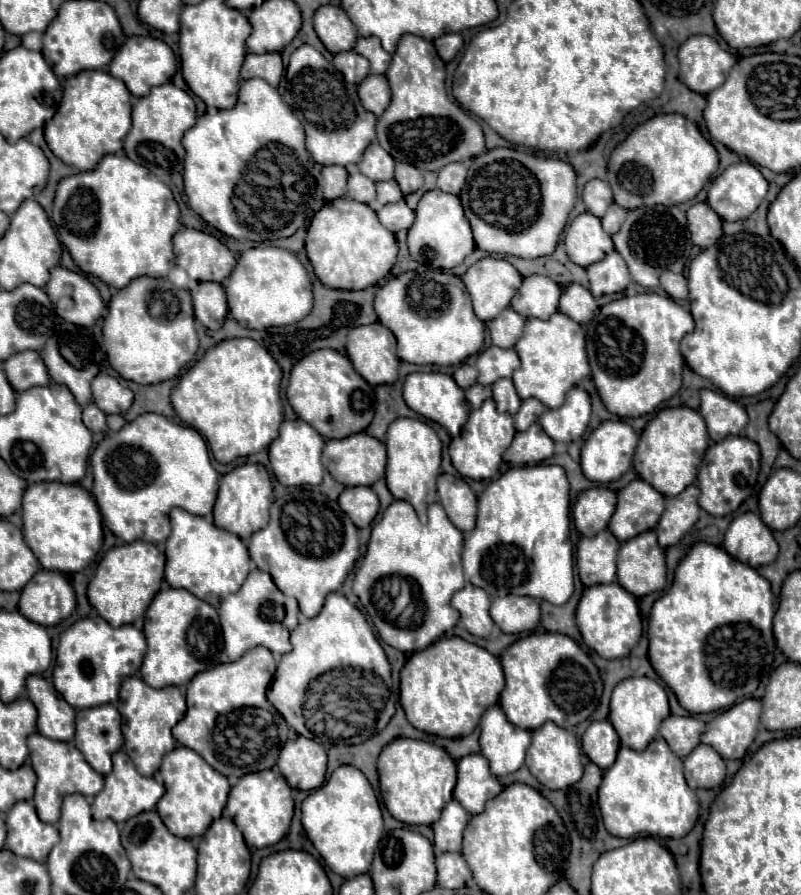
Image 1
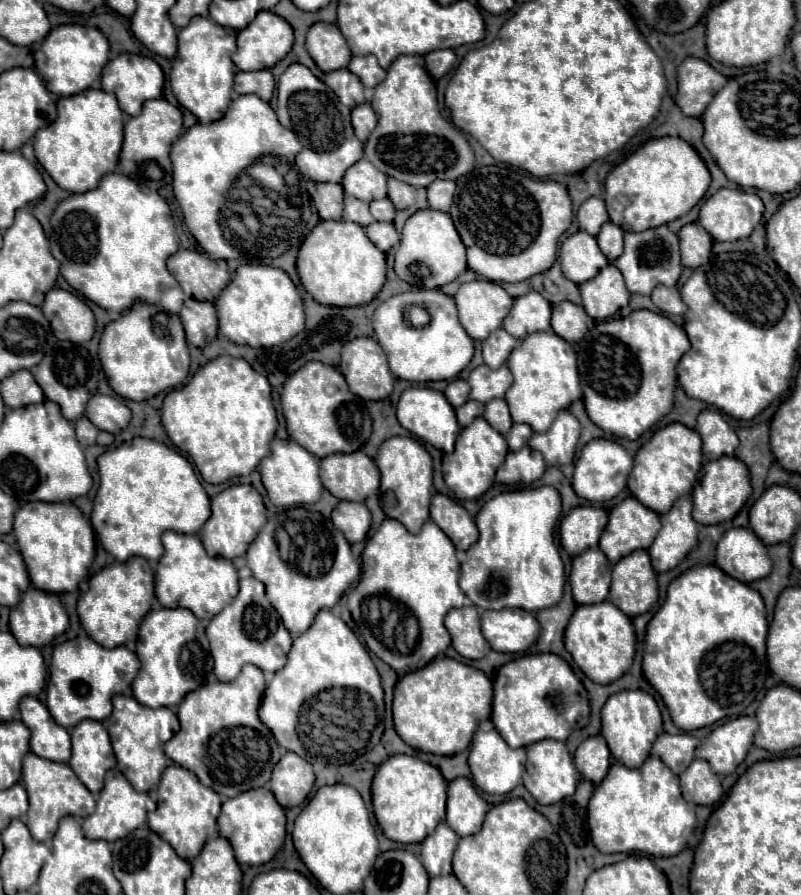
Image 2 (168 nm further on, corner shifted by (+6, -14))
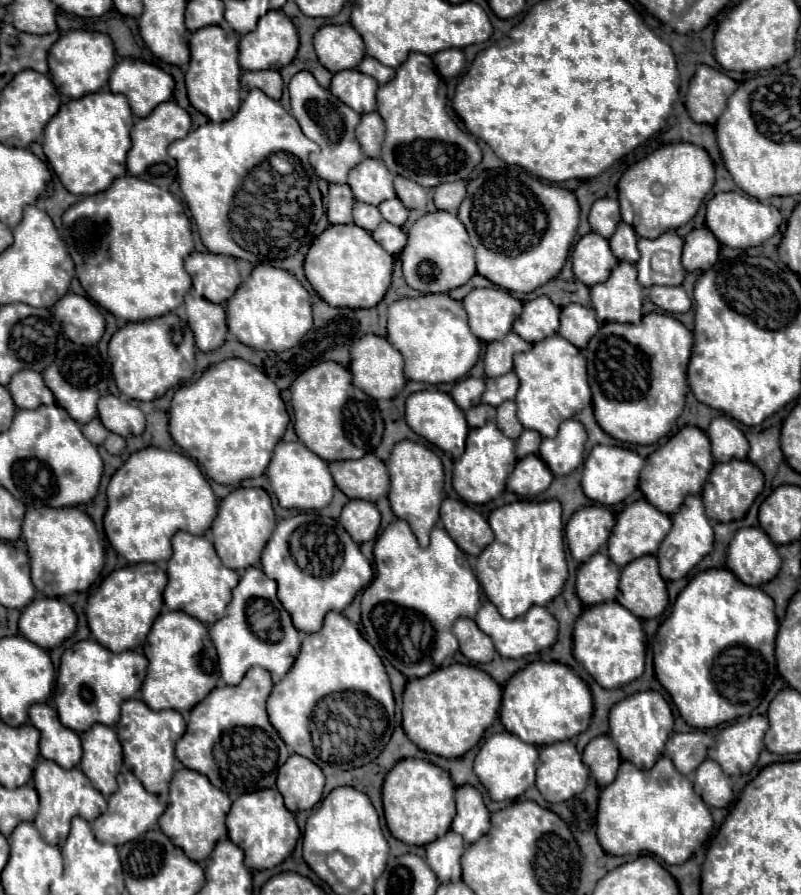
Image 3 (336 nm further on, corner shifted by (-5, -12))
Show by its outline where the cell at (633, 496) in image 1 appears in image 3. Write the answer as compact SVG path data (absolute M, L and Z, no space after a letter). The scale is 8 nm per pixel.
M646 499L634 501L632 505L628 505L628 507L618 515L616 527L614 527L614 531L612 531L610 539L608 539L608 555L610 555L610 559L612 559L616 565L624 567L624 565L628 565L630 561L638 559L638 557L642 557L642 555L646 555L646 553L656 555L658 545L662 543L662 539L664 539L666 533L670 531L670 525L672 525L672 519L670 519L666 513L654 509Z

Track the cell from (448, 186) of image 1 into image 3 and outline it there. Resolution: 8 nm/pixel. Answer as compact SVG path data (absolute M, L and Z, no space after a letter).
M454 181L450 185L438 185L434 189L434 203L442 211L456 213L458 205L464 201L464 197L466 197L466 183L464 181Z

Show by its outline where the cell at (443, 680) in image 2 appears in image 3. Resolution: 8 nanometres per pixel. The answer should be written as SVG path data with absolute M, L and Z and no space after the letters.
M452 663L448 667L436 669L424 679L414 679L406 685L402 727L410 741L422 751L448 759L462 757L480 743L484 731L496 719L500 699L502 687L486 671L472 665Z

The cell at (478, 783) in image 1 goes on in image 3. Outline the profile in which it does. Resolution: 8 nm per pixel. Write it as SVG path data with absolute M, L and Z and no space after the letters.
M472 785L456 787L456 817L452 821L452 831L464 837L470 845L478 841L490 829L490 811L484 805L482 793Z

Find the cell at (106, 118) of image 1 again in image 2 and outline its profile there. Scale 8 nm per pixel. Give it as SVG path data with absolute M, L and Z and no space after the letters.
M87 89L57 101L57 119L47 131L35 133L35 157L51 179L65 191L85 193L99 185L101 177L113 173L123 145L123 111L115 95Z

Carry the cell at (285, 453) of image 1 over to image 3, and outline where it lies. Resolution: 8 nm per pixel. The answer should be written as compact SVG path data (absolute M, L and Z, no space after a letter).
M280 441L274 449L274 455L268 465L266 475L270 479L272 491L278 497L280 507L298 509L298 511L312 511L312 509L324 509L332 501L334 479L330 475L328 463L324 459L320 459L316 453L312 453L300 441L296 441L296 443Z

